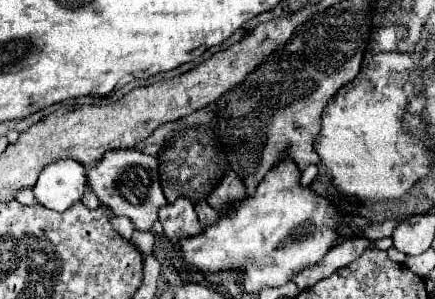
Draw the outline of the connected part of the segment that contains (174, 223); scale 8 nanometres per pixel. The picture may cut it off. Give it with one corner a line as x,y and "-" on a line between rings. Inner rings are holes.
180,197
176,199
174,203
168,203
164,205
160,211
158,211
158,219
162,221
164,225
164,233
166,237
176,245
180,237
188,237
188,235
196,235
196,233
202,233
202,227
198,223
198,217
196,217
196,211
194,211
194,205
190,199
186,197

